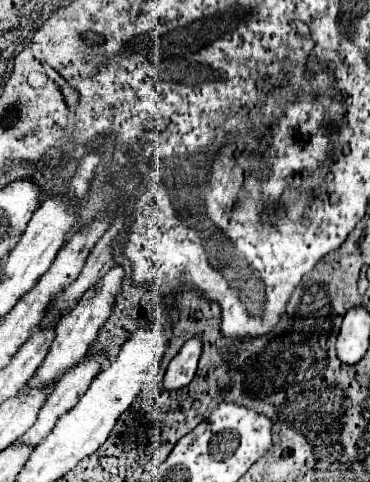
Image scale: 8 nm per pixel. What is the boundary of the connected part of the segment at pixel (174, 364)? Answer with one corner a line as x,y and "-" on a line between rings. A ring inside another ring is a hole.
195,335
181,347
181,353
177,353
173,357
173,361
169,363
167,373
165,373
167,389
181,389
181,387
189,385
189,381
195,375
197,361
201,357
201,345
203,345
203,335

